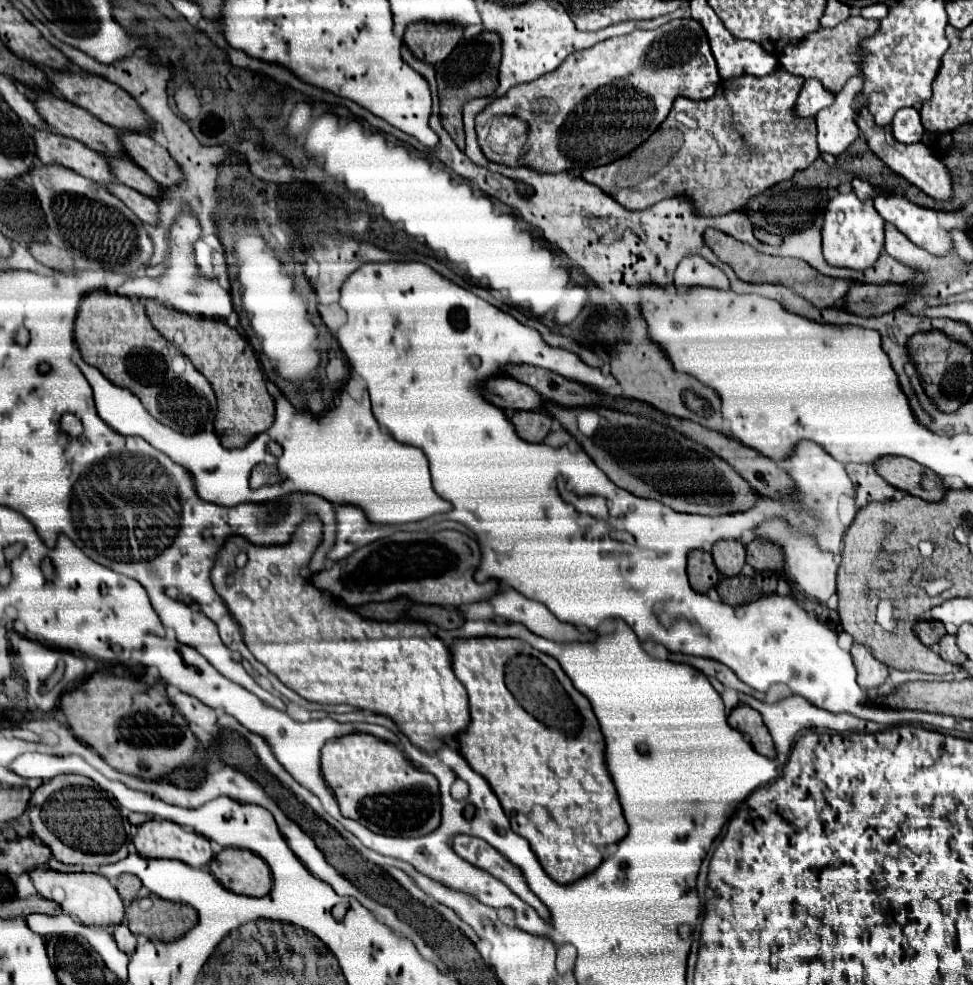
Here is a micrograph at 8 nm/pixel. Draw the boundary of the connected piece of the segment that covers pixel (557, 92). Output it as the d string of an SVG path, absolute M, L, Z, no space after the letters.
M673 19L655 31L635 29L631 35L607 39L591 49L571 53L557 71L545 73L531 83L515 85L503 97L493 99L475 117L475 131L479 133L479 127L483 127L483 123L493 115L515 115L525 119L531 127L531 135L527 135L527 147L523 147L523 159L519 159L519 165L543 173L579 173L585 167L607 165L629 155L659 129L677 97L693 101L709 99L715 95L719 83L721 79L715 71L715 59L699 23Z

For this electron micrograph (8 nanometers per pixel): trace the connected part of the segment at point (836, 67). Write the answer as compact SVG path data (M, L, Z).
M851 15L847 21L839 23L833 29L813 31L799 43L787 45L783 49L783 55L779 57L779 63L791 75L797 75L803 79L817 77L829 93L837 95L847 83L847 79L859 75L859 53L855 53L857 45L861 43L861 39L873 35L877 29L879 29L879 21L869 21L869 19L863 19L861 15Z

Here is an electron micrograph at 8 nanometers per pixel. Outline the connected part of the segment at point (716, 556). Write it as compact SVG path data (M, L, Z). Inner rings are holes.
M719 541L713 545L713 561L721 575L737 577L745 565L745 547L739 541Z

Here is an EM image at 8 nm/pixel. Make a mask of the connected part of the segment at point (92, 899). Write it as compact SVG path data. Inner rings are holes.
M39 869L29 873L37 893L61 905L61 909L75 917L83 925L119 925L125 919L125 907L117 889L97 873L57 873L51 869Z

